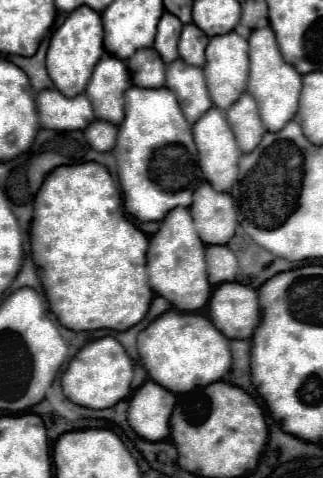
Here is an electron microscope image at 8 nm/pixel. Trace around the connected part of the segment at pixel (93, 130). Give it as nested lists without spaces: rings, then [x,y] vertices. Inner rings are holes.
[[[95,120],[93,124],[89,124],[89,128],[85,128],[85,140],[87,144],[97,150],[97,152],[109,152],[115,146],[115,136],[117,136],[117,128],[109,122],[103,120]]]

